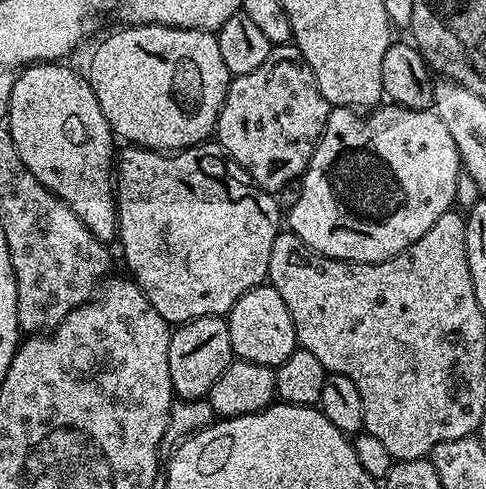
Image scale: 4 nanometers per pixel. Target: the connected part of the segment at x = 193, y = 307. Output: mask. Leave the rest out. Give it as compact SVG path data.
M214 141L173 153L133 145L123 148L116 163L116 239L122 242L122 255L133 282L166 323L181 325L196 317L225 316L244 293L267 282L272 245L280 230L278 222L284 219L271 192L263 191Z

